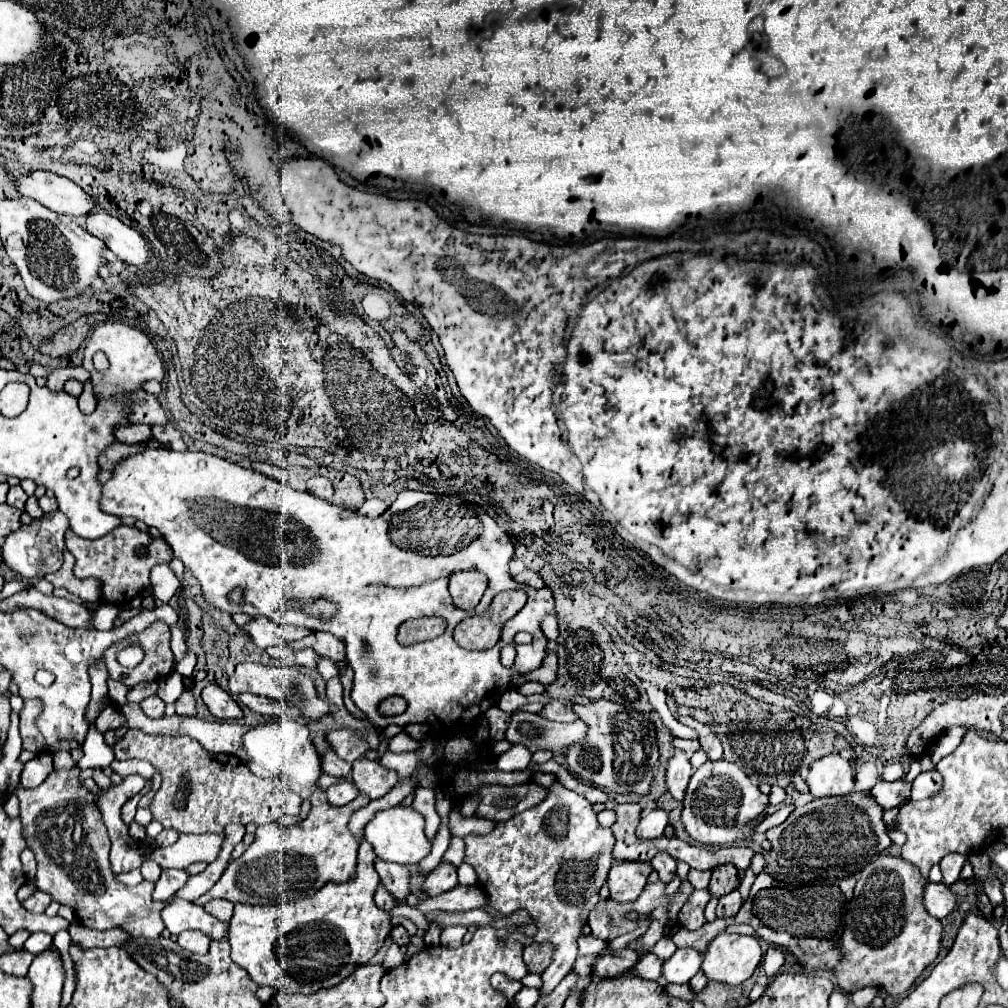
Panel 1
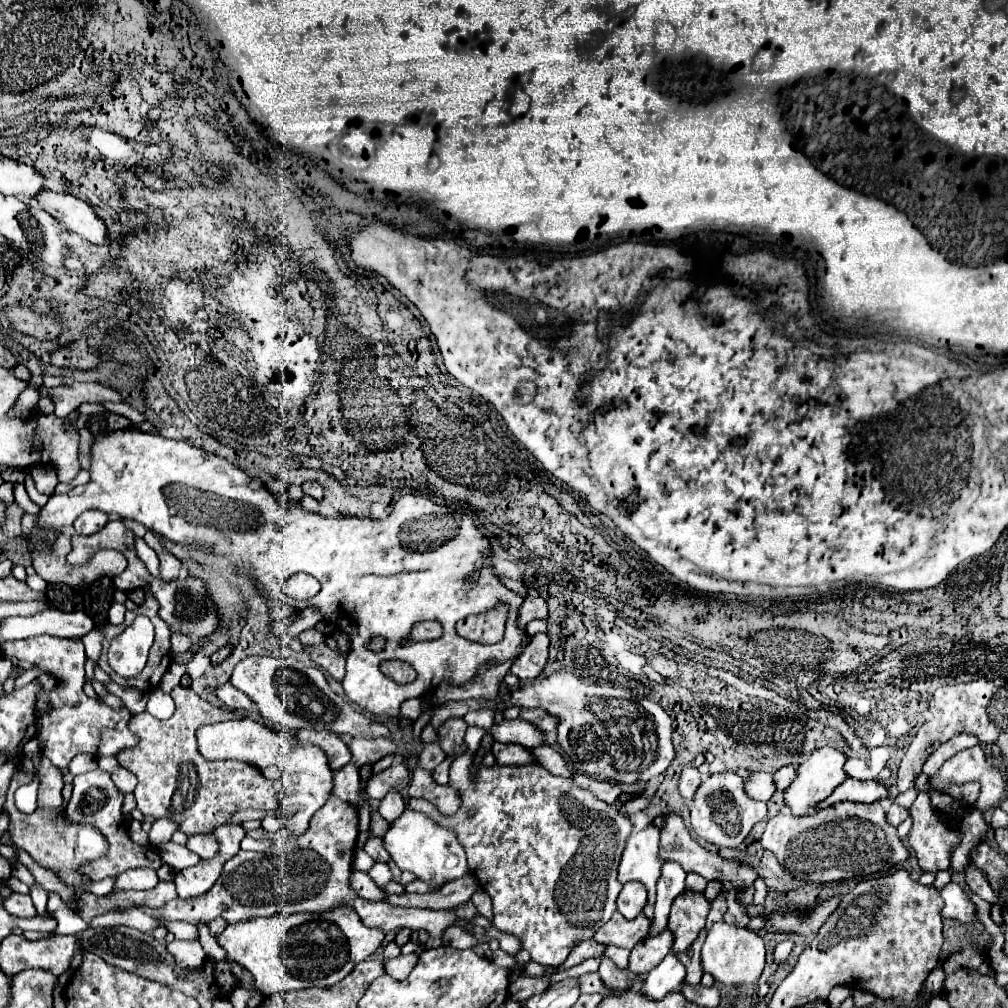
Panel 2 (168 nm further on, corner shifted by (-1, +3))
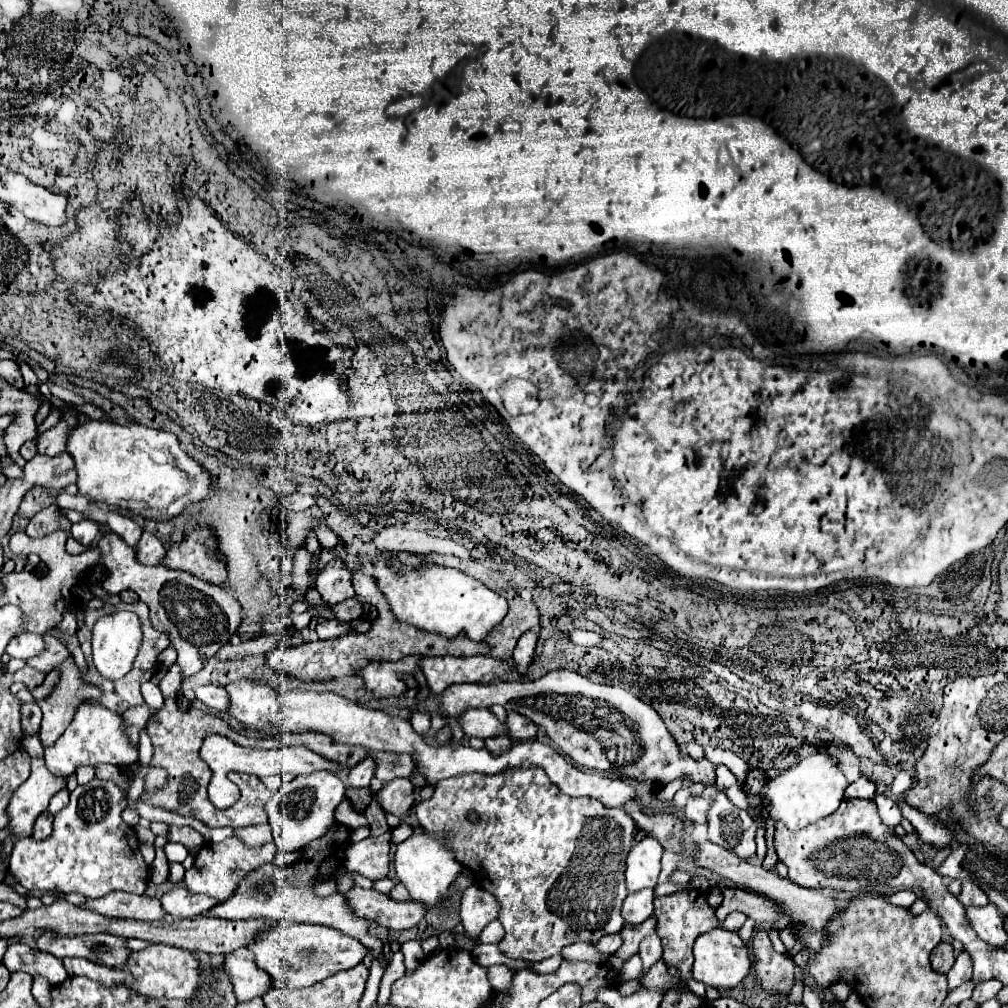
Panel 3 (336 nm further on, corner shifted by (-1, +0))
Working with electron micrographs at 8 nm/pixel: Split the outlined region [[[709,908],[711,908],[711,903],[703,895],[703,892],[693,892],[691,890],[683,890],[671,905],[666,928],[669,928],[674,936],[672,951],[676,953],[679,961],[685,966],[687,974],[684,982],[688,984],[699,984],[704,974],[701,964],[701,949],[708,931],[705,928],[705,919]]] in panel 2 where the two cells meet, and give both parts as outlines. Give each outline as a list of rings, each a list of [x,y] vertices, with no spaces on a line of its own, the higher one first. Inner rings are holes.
[[[683,890],[681,895],[677,896],[671,905],[671,910],[668,916],[667,927],[674,936],[673,943],[673,953],[681,952],[695,941],[697,935],[705,928],[705,919],[707,918],[707,913],[711,908],[711,903],[703,892],[693,892],[691,890]]]
[[[702,928],[695,938],[695,941],[681,952],[676,952],[679,961],[684,964],[686,969],[685,983],[688,984],[699,984],[704,974],[703,967],[701,964],[701,949],[705,942],[708,929]]]

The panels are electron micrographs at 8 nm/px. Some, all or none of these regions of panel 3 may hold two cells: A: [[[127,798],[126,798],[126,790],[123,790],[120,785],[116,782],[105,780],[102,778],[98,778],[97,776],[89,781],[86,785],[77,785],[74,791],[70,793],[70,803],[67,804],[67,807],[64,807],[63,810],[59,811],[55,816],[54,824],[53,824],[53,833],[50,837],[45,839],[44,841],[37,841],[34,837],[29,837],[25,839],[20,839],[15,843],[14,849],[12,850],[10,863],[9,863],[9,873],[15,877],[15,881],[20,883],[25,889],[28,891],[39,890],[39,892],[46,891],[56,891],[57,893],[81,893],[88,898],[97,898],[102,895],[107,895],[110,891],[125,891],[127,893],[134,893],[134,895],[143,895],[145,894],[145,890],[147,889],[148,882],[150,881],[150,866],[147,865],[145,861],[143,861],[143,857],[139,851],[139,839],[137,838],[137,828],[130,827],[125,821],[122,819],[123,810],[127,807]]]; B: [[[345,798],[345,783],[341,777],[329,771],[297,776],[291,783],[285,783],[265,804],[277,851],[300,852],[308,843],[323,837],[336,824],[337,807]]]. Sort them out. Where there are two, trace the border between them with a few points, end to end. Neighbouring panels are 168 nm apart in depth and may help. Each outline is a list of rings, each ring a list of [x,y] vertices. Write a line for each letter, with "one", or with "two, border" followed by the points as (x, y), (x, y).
A: one
B: one

